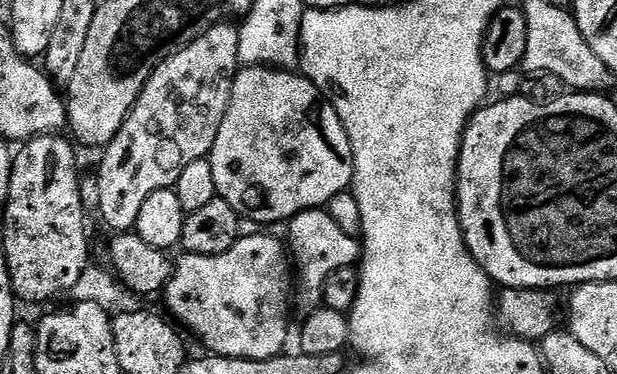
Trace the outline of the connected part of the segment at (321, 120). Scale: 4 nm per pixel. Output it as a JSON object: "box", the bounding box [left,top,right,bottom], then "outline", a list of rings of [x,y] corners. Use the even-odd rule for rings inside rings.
{"box":[208,66,354,224],"outline":[[[246,66],[239,71],[234,80],[234,89],[230,106],[226,111],[226,118],[220,128],[220,134],[216,134],[216,146],[210,151],[208,159],[212,166],[212,174],[216,174],[218,196],[226,200],[228,206],[232,206],[232,210],[238,212],[239,217],[246,219],[247,216],[248,219],[255,220],[258,224],[274,224],[277,220],[289,222],[301,212],[321,209],[329,200],[336,199],[345,188],[347,191],[354,182],[354,151],[336,110],[323,99],[317,86],[307,80],[305,75],[294,70],[279,70],[269,66]]]}

